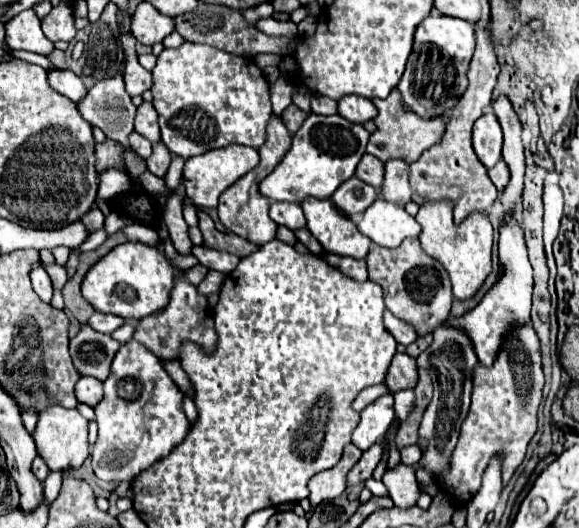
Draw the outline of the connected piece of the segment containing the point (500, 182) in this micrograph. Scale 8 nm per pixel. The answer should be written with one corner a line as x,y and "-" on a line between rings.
498,161
496,167
488,169
488,177
490,177
492,183
496,185
496,189
502,193
502,189
508,185
508,167
506,167
506,163

